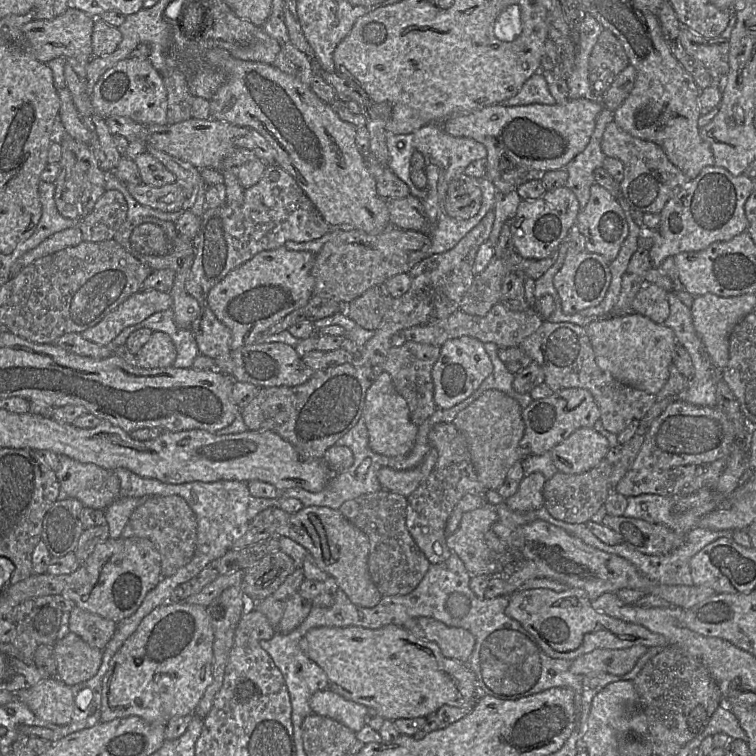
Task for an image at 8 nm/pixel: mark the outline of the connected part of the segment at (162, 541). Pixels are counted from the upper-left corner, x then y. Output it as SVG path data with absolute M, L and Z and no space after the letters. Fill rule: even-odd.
M179 495L150 497L133 511L121 536L151 540L161 557L161 576L168 577L189 563L194 555L197 539L196 515Z

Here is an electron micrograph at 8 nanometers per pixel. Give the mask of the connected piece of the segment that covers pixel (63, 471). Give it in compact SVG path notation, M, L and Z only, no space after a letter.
M66 455L58 457L59 466L55 473L59 481L59 500L76 498L83 507L104 510L119 496L120 483L113 470L106 470L93 463L82 463Z

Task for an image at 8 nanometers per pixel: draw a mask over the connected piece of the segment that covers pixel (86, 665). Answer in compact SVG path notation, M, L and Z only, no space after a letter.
M71 631L54 645L57 678L68 686L94 677L102 662L103 650L90 646Z

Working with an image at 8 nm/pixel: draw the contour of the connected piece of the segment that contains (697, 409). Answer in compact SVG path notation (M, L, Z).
M678 398L674 400L672 403L670 403L667 406L667 408L652 422L650 429L642 444L642 447L640 449L640 452L637 455L633 465L631 466L629 471L624 475L624 477L617 483L617 485L614 488L614 491L626 497L639 496L642 494L656 494L661 496L672 496L672 495L685 496L696 492L702 487L712 487L718 480L719 476L723 473L727 465L734 440L735 440L735 431L733 425L728 420L723 411L721 411L718 407L695 406Z

